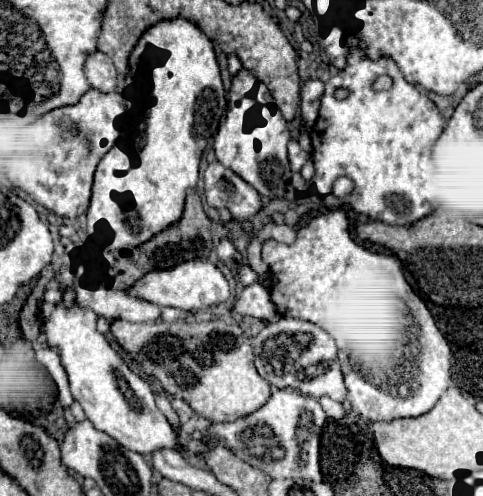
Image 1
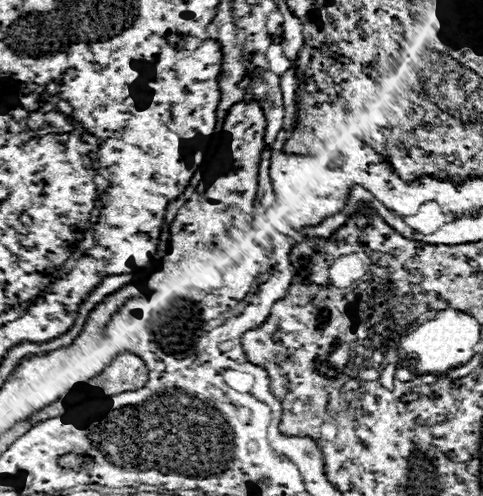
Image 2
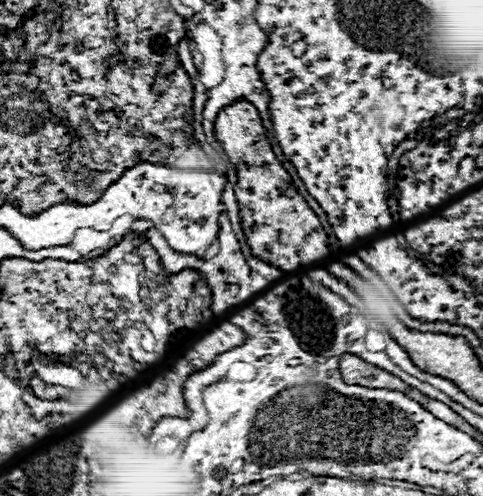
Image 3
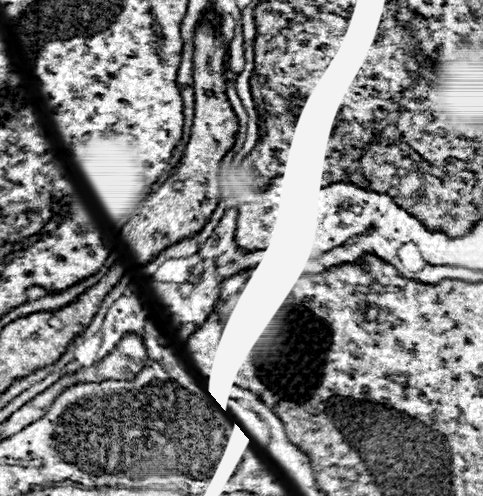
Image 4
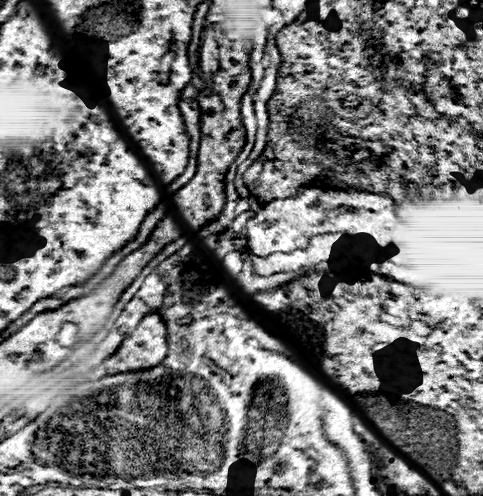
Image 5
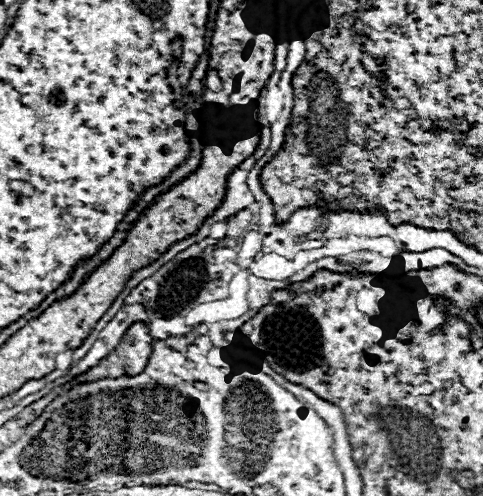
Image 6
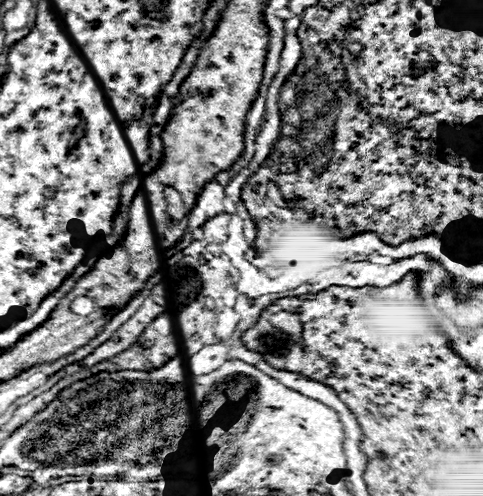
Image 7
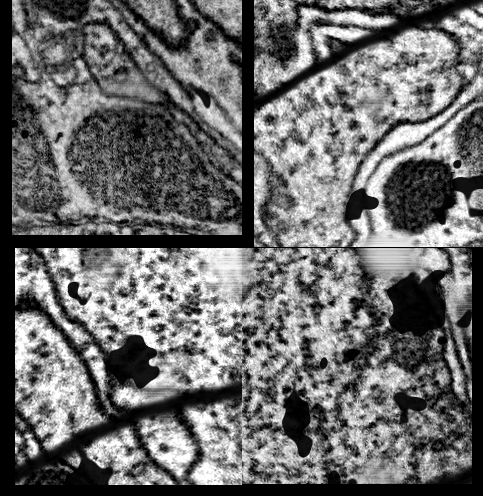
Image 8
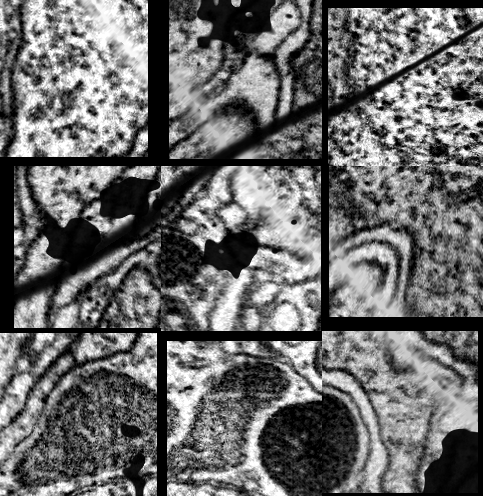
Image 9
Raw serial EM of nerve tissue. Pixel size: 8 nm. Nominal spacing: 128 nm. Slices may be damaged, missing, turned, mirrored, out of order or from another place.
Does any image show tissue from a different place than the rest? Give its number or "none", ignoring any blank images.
1

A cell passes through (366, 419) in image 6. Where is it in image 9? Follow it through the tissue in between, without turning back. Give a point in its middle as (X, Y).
(349, 335)

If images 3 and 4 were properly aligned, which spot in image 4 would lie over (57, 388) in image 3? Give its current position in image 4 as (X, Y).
(441, 397)

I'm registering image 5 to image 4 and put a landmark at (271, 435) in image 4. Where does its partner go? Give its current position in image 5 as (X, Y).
(304, 393)

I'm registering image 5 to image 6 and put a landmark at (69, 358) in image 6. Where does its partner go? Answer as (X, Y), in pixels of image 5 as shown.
(81, 345)

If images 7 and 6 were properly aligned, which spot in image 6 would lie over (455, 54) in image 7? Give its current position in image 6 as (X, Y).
(460, 59)

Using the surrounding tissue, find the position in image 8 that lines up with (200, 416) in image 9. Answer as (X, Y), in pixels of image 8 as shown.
(55, 151)

